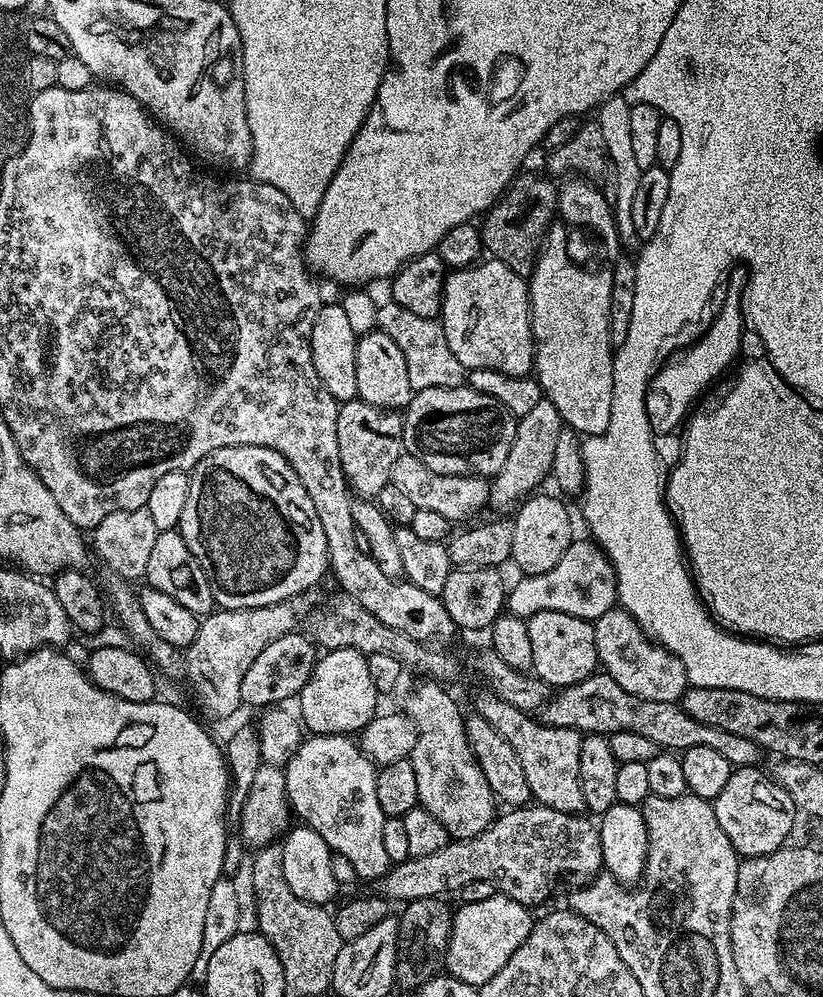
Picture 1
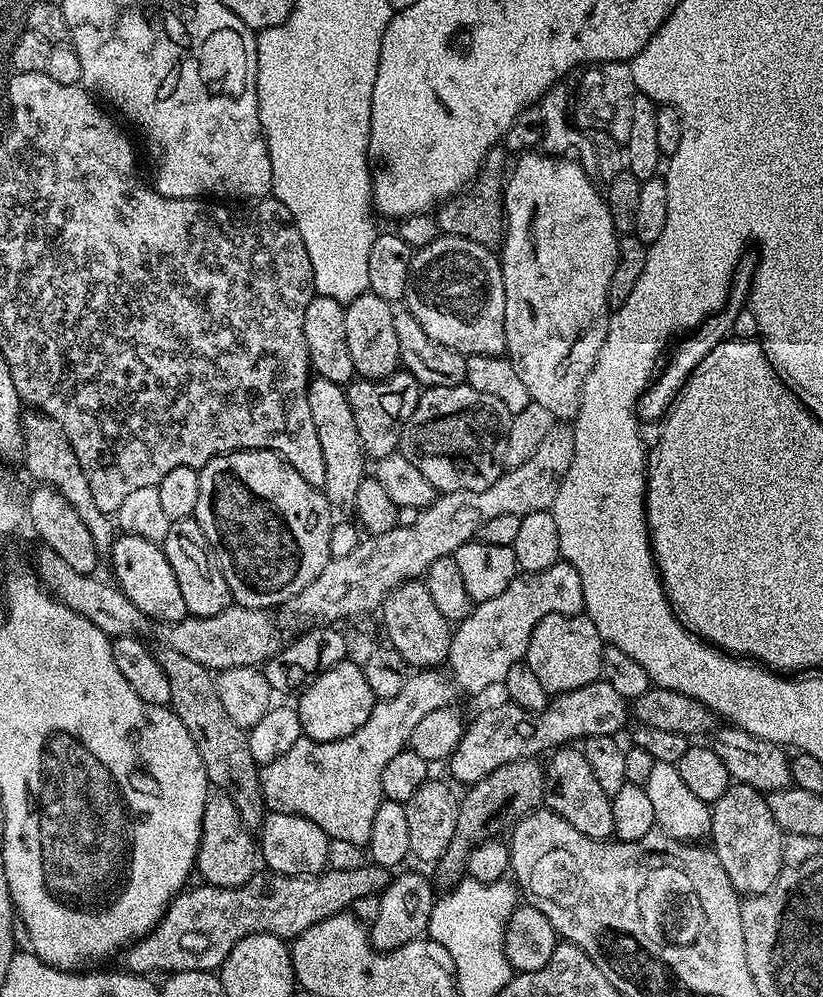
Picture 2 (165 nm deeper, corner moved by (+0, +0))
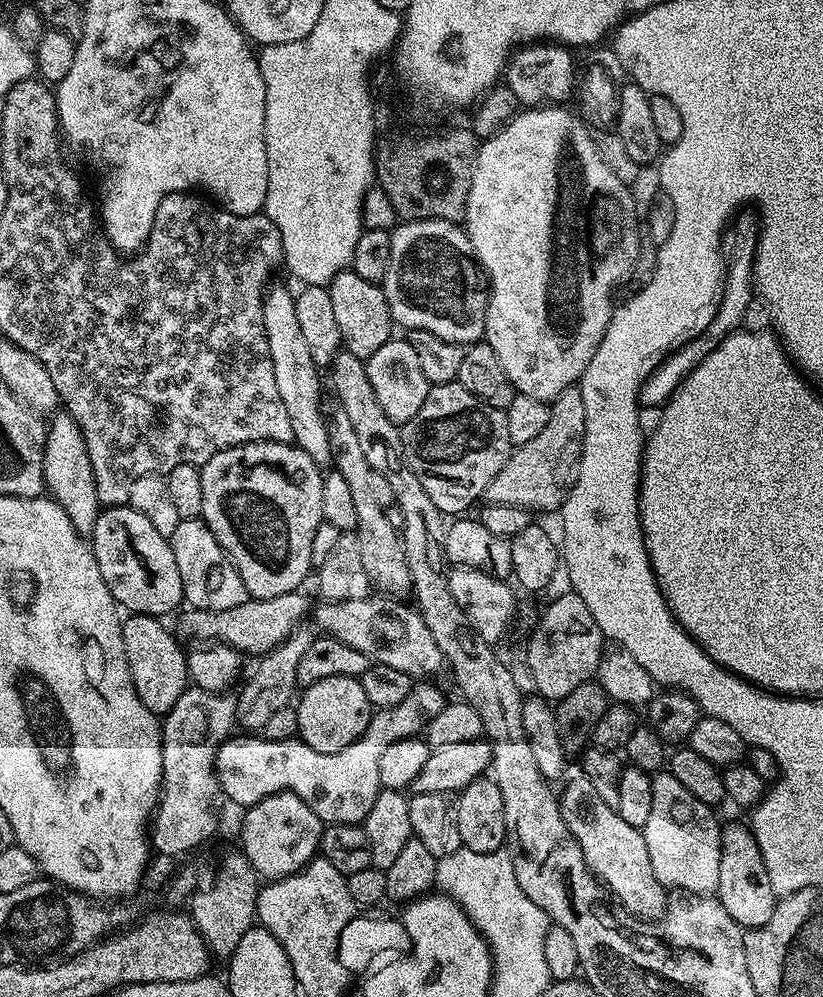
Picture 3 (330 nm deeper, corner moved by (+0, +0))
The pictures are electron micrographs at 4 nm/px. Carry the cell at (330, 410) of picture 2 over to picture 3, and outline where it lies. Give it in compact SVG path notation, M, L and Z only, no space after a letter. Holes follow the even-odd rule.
M273 283L264 293L264 329L270 346L270 362L274 366L274 382L278 382L278 395L290 414L290 426L295 447L301 448L315 464L327 465L333 459L332 439L328 433L328 420L320 409L321 369L310 358L310 349L298 322L298 310L293 289Z

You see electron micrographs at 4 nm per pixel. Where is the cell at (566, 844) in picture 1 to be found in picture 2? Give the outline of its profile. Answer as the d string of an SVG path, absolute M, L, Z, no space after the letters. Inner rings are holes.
M368 862L358 870L328 868L314 876L287 876L281 872L260 870L237 888L215 888L212 884L201 883L200 888L189 887L172 897L164 916L154 925L152 931L147 932L141 940L135 941L123 953L123 956L125 955L123 967L137 974L156 974L152 972L171 974L186 970L210 972L223 965L230 950L242 938L265 932L271 936L278 936L285 942L291 942L306 930L310 930L310 926L318 926L318 922L326 918L347 913L358 898L383 892L389 881L389 869L379 868L376 864Z

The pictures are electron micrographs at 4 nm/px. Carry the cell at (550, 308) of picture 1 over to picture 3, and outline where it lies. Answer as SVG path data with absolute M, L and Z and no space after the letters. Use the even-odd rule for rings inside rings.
M528 106L517 112L505 128L498 130L498 134L483 141L480 151L476 153L476 165L463 218L472 243L472 252L486 273L490 289L483 339L490 346L490 350L498 354L498 362L502 362L502 370L506 370L506 378L510 378L517 393L545 402L555 400L558 394L562 394L562 390L573 387L586 370L586 366L590 366L590 358L594 358L594 350L598 350L606 334L606 326L612 317L614 307L612 296L617 291L612 284L612 280L616 280L616 264L631 264L635 268L636 263L633 262L632 256L638 258L640 253L640 248L628 248L628 252L588 252L588 240L584 240L584 232L588 232L588 224L584 224L584 212L592 208L592 196L621 196L623 198L624 191L629 188L629 185L624 184L622 178L618 178L618 174L614 174L614 170L606 166L606 162L602 162L602 154L598 154L596 137L590 131L589 125L573 109L572 112L568 106Z

